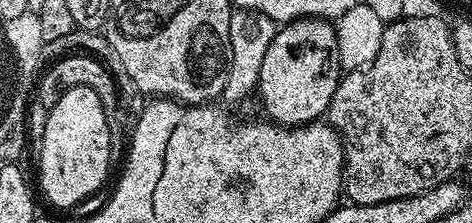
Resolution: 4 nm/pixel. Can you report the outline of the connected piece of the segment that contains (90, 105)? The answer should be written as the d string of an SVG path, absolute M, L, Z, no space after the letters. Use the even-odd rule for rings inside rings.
M86 85L66 89L46 117L40 145L40 187L56 207L76 207L108 179L114 140L98 93Z

